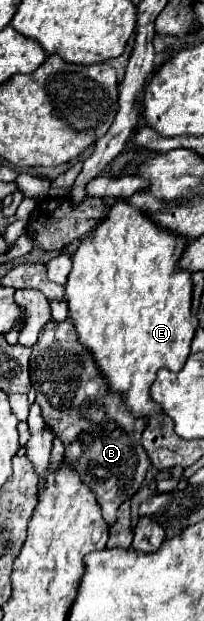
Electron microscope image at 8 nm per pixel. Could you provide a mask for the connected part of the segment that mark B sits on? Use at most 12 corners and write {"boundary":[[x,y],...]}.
{"boundary":[[70,319],[30,379],[66,461],[112,527],[142,487],[146,419],[108,393]]}

